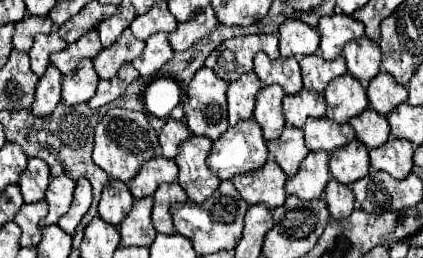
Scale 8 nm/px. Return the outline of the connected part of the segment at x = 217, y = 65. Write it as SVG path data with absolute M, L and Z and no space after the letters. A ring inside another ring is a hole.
M256 34L230 38L212 50L212 54L206 58L206 66L212 68L222 80L234 82L252 70L252 60L258 52L264 52L270 58L278 58L278 36Z

